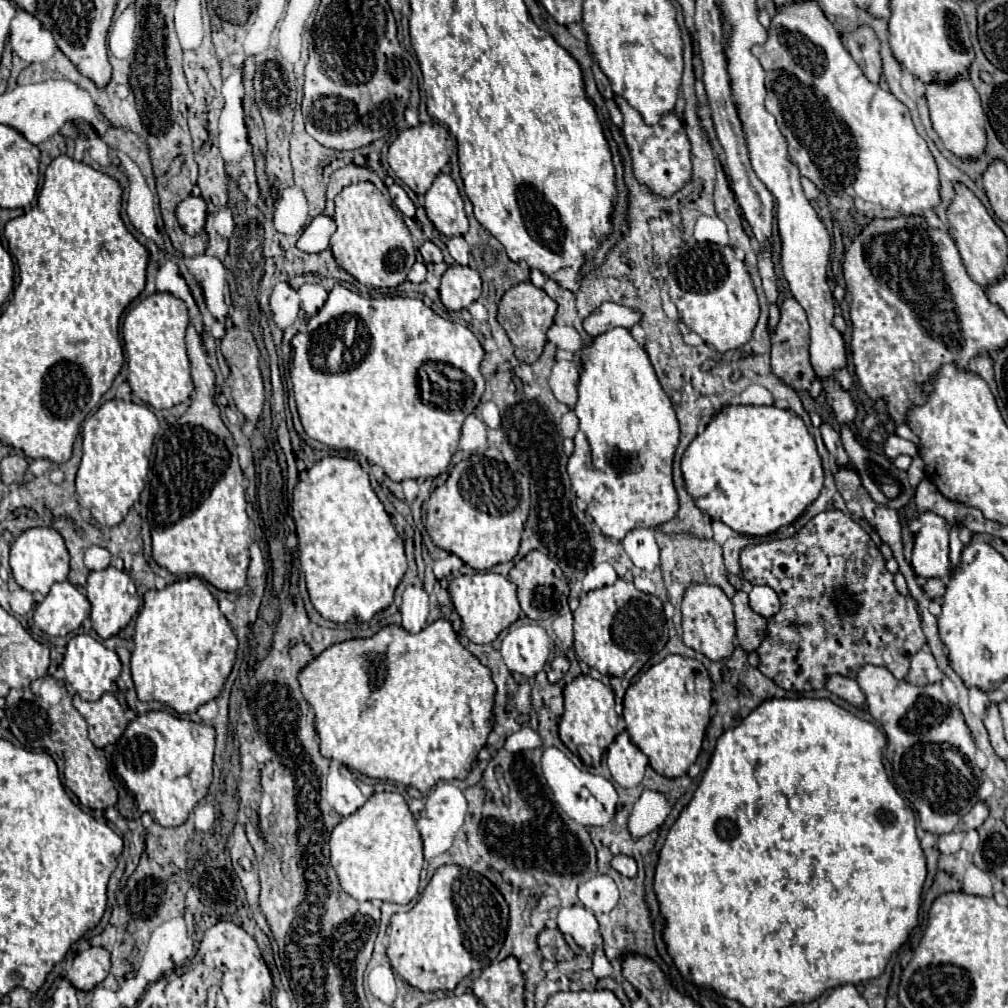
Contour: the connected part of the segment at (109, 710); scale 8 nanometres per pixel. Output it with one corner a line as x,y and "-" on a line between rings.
77,694
73,696
73,706
89,724
89,738
97,748
115,744
127,728
123,708
113,694
103,694
97,702
83,702

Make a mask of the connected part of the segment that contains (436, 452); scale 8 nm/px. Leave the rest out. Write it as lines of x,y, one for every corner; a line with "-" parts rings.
335,286
329,292
329,298
327,298
325,306
307,322
307,330
293,336
291,356
293,358
291,358
289,376
291,376
295,404
297,404
297,412
299,412
301,424
305,428
305,434
311,440
323,442
323,444
327,444
335,450
349,450
349,452
363,454
369,460
369,464
381,466
393,482
401,482
405,478
425,480
425,478
435,478
435,476
443,474
447,470
449,462
451,462
451,456
457,450
463,420
477,408
479,398
485,390
485,380
483,380
481,370
479,370
485,352
483,352
479,340
475,338
475,334
461,324
443,320
441,316
437,316
429,306
425,306
417,298
395,296
395,298
377,298
375,300
375,298
363,298
357,292
351,292
343,286

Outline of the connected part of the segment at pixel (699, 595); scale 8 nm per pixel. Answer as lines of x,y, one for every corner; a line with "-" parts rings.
689,584
681,604
681,626
683,626
683,642
695,652
705,654
709,660
725,660
733,654
735,640
735,618
733,604
725,596
725,592
711,584

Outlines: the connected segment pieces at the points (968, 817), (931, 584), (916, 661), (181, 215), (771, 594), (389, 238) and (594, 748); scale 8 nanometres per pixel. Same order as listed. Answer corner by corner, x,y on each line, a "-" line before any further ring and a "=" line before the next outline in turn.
977,802
977,804
971,808
971,812
965,814
965,816
961,818
957,830
967,832
967,830
971,830
971,828
979,828
979,826
985,822
987,816
989,816
989,808
987,808
987,804
985,804
985,802
=
929,578
923,586
925,596
929,596
931,600
941,600
945,594
945,582
941,578
=
919,652
911,658
911,668
907,674
907,682
915,684
915,686
927,686
927,684
935,684
943,680
943,672
939,670
933,654
929,652
=
189,196
177,206
177,220
179,220
181,228
191,236
195,236
203,230
205,218
207,218
207,204
203,198
=
753,586
749,592
749,606
755,614
759,614
763,618
775,616
781,608
777,592
769,586
=
369,182
343,188
335,200
337,230
331,236
331,250
337,264
367,288
395,288
407,280
415,264
415,246
411,232
399,212
=
581,674
565,686
563,696
565,696
565,712
559,722
559,736
563,744
583,760
585,766
597,768
601,764
603,752
621,732
619,716
615,712
615,694
601,680

